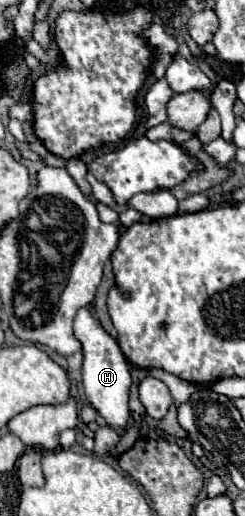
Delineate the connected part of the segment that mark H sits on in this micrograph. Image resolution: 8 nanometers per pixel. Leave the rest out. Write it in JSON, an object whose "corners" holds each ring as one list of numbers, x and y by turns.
{"corners":[[80,309,74,319,74,335,82,343,84,351,84,365,82,365,82,383,84,393,90,405,104,417,104,421,120,431,130,421,130,409,128,409,128,389,130,389,130,369,128,363,118,347,118,343,102,329,98,319,94,319,92,311]]}

